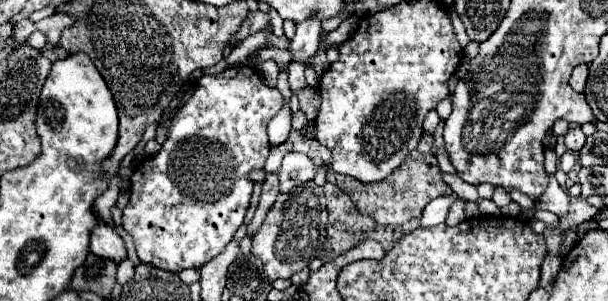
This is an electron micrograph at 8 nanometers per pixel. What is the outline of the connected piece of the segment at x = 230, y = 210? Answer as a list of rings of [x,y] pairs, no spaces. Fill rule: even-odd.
[[[230,66],[226,68],[224,72],[220,74],[212,74],[212,76],[202,76],[196,86],[194,86],[194,92],[192,96],[174,112],[172,120],[170,120],[170,128],[168,128],[168,138],[166,142],[162,144],[160,152],[146,158],[136,170],[134,174],[130,176],[130,200],[124,208],[124,214],[122,214],[122,226],[126,232],[132,234],[134,238],[134,244],[136,244],[136,252],[138,252],[138,258],[140,262],[146,262],[146,264],[152,264],[160,270],[166,270],[166,272],[180,272],[184,268],[200,268],[202,264],[206,264],[208,260],[212,260],[216,254],[220,254],[220,250],[224,250],[224,246],[234,238],[234,232],[242,226],[244,222],[244,216],[246,216],[246,210],[250,206],[250,196],[252,196],[252,190],[254,190],[254,182],[248,178],[248,174],[256,168],[262,168],[266,158],[268,158],[268,152],[270,152],[270,142],[268,142],[268,134],[266,134],[266,126],[270,122],[272,116],[276,116],[276,112],[282,108],[282,94],[276,90],[276,88],[268,88],[260,74],[252,68],[252,66]]]

